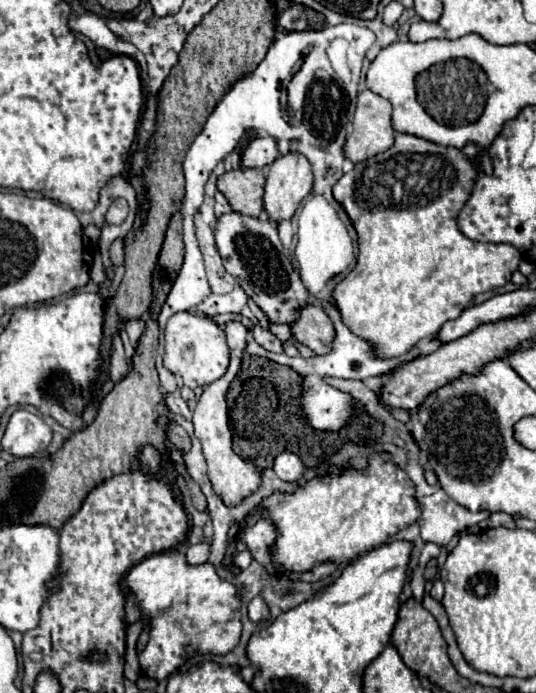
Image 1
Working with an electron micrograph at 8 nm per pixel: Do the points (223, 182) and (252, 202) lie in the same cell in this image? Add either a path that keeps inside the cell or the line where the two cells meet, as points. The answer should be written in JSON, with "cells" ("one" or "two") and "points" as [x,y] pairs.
{"cells":"one","points":[[240,193]]}

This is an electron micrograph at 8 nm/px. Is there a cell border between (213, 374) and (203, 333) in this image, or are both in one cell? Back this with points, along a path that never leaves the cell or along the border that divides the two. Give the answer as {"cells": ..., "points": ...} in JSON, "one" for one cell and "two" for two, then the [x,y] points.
{"cells":"one","points":[[215,373]]}

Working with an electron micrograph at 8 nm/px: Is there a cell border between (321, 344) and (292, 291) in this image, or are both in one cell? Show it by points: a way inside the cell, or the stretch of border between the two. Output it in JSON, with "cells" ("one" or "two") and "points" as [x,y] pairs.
{"cells":"two","points":[[291,325],[294,324],[294,322],[297,322],[297,319],[301,316],[301,309],[305,308],[306,306],[309,306],[312,303],[312,301]]}

